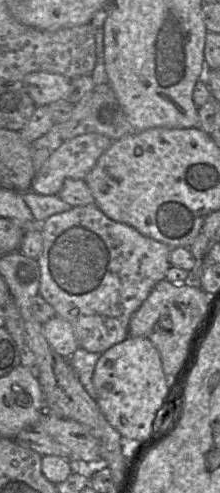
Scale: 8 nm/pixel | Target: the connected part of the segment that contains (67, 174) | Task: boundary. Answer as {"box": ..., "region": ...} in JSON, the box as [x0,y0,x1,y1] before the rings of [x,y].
{"box":[30,133,113,195],"region":[[[97,133],[79,135],[64,142],[50,155],[40,171],[35,175],[30,191],[42,195],[57,195],[67,178],[84,180],[112,142],[113,140]]]}

